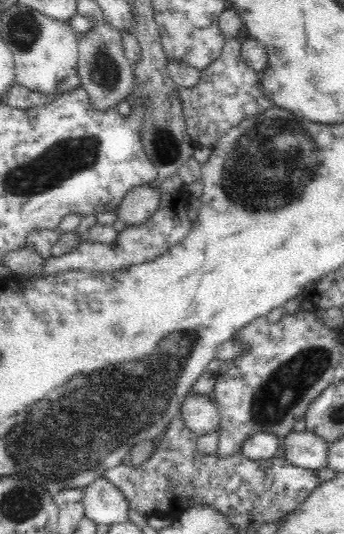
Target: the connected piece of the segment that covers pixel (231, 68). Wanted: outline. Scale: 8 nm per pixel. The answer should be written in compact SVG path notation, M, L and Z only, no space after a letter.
M236 38L225 41L220 57L214 59L208 67L200 70L200 81L190 89L179 88L182 98L182 114L186 130L198 147L212 148L231 127L238 125L248 117L264 113L272 101L266 99L260 91L260 74L251 69L243 60L241 43Z

